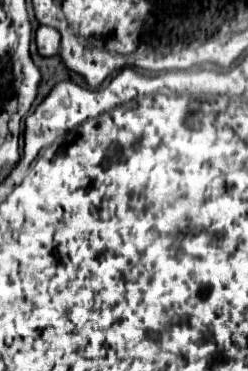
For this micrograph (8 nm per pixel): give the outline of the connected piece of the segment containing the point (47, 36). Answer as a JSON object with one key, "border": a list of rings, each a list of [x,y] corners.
{"border":[[[41,26],[35,34],[35,42],[37,42],[37,50],[41,56],[49,58],[49,56],[55,56],[59,52],[59,32],[53,30],[51,26]]]}

